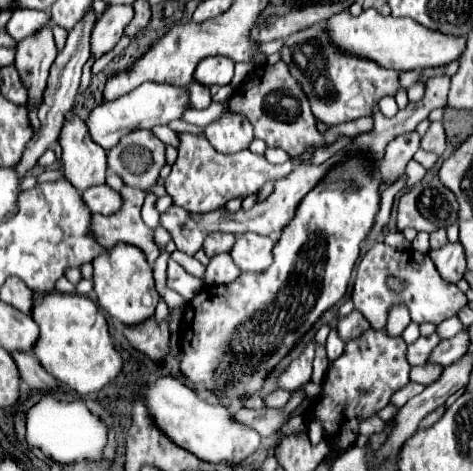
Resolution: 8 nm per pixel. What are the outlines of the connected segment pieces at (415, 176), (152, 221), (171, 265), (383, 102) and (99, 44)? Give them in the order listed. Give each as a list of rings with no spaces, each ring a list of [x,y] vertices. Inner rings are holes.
[[[412,159],[412,161],[406,165],[406,183],[404,183],[404,189],[410,189],[414,183],[420,183],[424,175],[426,175],[426,169]]]
[[[150,195],[150,197],[146,197],[146,201],[144,201],[144,205],[142,205],[142,221],[150,227],[150,229],[156,229],[158,227],[158,217],[160,217],[160,213],[156,211],[156,195]]]
[[[174,259],[168,261],[168,285],[170,285],[178,295],[182,295],[184,305],[190,303],[192,297],[194,297],[196,293],[200,293],[202,287],[204,287],[202,279],[186,273],[184,267],[178,265]]]
[[[393,96],[382,98],[379,102],[379,107],[383,115],[387,118],[393,117],[398,111],[398,105]]]
[[[132,5],[108,7],[108,11],[98,19],[98,23],[92,29],[92,53],[96,59],[112,51],[112,47],[124,35],[124,27],[132,21],[132,17],[134,17]]]

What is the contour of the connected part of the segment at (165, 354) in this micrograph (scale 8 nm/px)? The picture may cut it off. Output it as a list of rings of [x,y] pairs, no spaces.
[[[148,319],[142,325],[136,327],[126,327],[124,329],[126,339],[134,349],[140,353],[148,355],[152,361],[162,363],[170,357],[170,331],[168,331],[168,321],[158,325],[154,319]]]

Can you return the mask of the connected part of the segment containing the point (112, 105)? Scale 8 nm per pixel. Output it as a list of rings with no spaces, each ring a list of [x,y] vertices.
[[[144,83],[128,95],[122,95],[116,101],[104,101],[96,109],[92,109],[86,125],[92,139],[104,147],[106,151],[112,149],[126,133],[134,129],[152,129],[154,125],[168,125],[174,119],[180,119],[188,109],[190,93],[188,87],[182,89],[178,85],[158,85],[158,83]]]

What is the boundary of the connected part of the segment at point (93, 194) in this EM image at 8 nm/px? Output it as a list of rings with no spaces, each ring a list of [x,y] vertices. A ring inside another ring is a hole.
[[[96,185],[96,187],[90,187],[82,193],[82,199],[86,201],[86,207],[90,209],[92,215],[100,213],[100,215],[110,215],[114,213],[116,209],[120,209],[122,205],[122,199],[120,199],[120,193],[118,191],[112,191],[110,187],[106,185]]]

